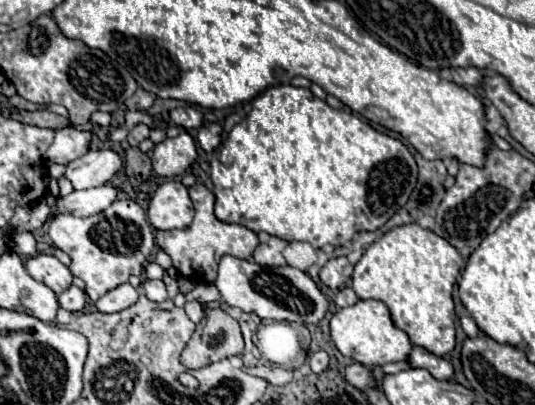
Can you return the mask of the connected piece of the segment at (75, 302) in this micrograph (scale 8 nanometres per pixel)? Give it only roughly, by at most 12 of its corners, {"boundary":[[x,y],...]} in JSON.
{"boundary":[[76,286],[58,294],[68,312],[82,312],[86,294]]}

